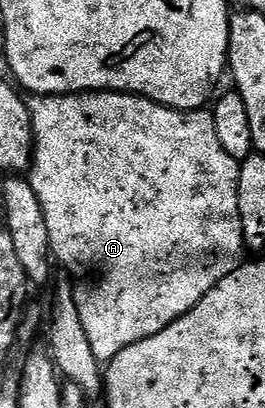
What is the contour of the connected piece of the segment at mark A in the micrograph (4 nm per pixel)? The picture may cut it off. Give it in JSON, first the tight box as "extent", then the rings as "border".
{"extent":[26,92,246,362],"border":[[[76,92],[73,96],[37,96],[29,95],[26,100],[28,113],[32,119],[32,139],[34,151],[30,169],[30,183],[38,202],[42,202],[42,214],[46,218],[46,230],[50,234],[51,255],[65,268],[67,275],[74,281],[78,315],[82,317],[82,326],[90,337],[90,346],[101,362],[111,362],[126,346],[142,342],[182,318],[226,274],[230,274],[245,259],[246,245],[242,234],[242,218],[238,210],[238,178],[240,161],[230,158],[218,142],[214,130],[214,118],[211,111],[179,112],[162,106],[145,96],[133,96],[130,92]]]}

